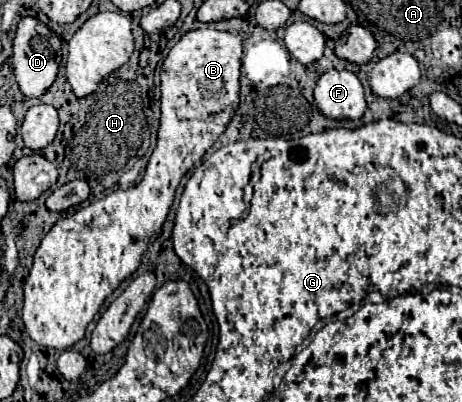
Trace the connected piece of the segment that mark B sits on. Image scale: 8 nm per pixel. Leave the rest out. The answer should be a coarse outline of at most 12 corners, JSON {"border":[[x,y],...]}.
{"border":[[186,32],[162,64],[142,182],[60,218],[22,320],[66,350],[138,266],[182,176],[226,130],[242,38]]}

